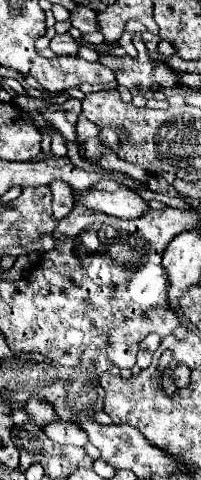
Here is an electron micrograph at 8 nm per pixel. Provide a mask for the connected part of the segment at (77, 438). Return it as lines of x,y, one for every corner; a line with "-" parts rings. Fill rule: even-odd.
57,420
57,422
47,424
43,430
47,436
51,436
51,440
55,440
59,444
73,444
73,446
83,448
89,442
89,438
85,436
85,430
73,422
59,422

